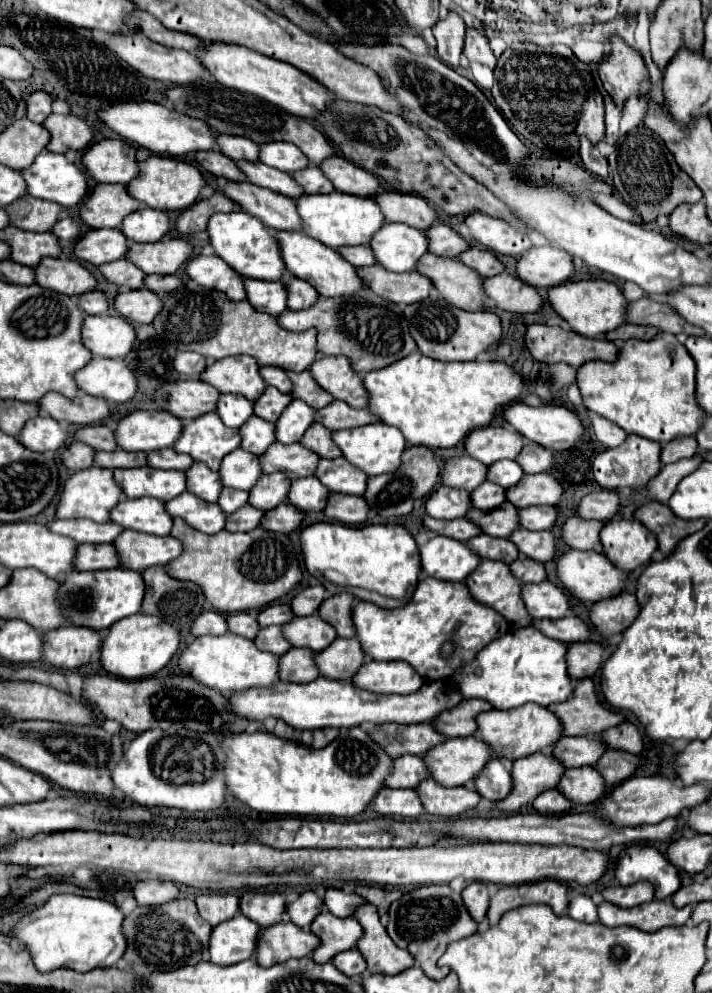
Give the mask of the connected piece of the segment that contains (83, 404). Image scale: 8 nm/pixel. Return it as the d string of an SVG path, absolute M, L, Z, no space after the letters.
M47 394L43 402L37 402L41 414L47 414L59 422L67 424L97 424L111 416L111 406L105 398L95 398L89 394L79 394L75 400L61 394Z

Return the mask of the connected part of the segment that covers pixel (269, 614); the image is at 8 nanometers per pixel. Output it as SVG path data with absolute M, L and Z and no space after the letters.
M271 604L269 608L265 608L261 614L259 614L259 624L265 628L265 626L273 626L273 624L289 624L291 620L295 618L293 610L289 604Z

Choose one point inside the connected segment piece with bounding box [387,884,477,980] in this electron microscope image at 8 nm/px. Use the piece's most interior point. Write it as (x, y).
(423, 921)

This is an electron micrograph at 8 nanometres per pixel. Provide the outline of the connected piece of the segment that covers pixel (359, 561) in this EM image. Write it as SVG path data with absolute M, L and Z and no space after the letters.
M317 522L301 532L303 558L309 574L325 578L329 594L351 592L361 600L375 602L383 608L403 606L413 598L421 574L421 556L415 538L407 528L397 524L345 526Z

